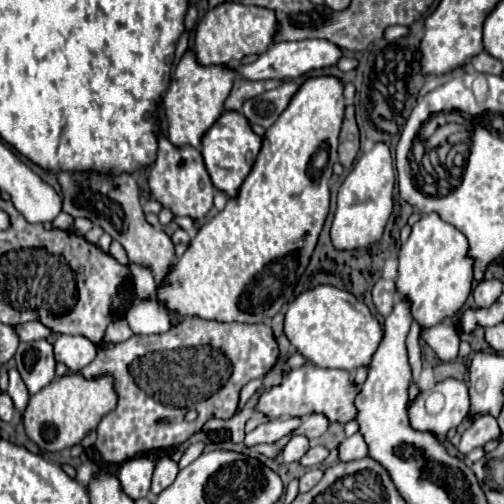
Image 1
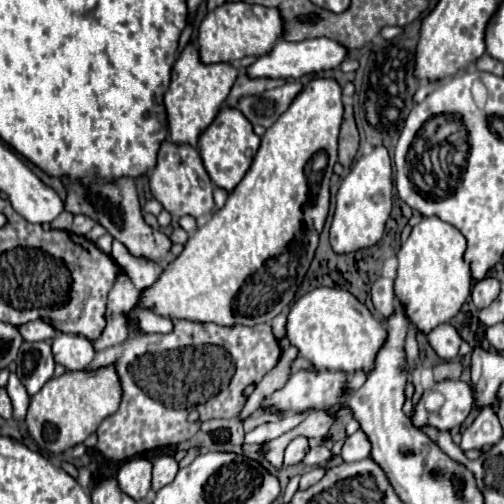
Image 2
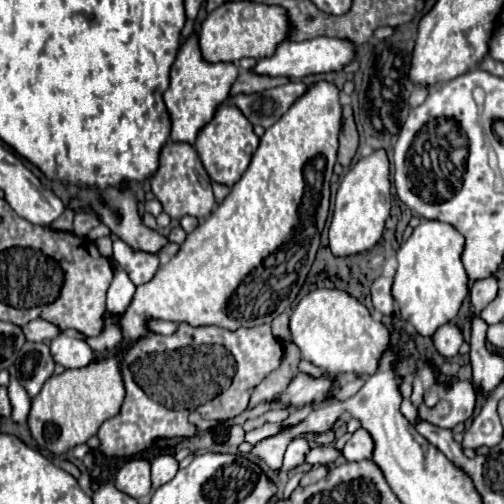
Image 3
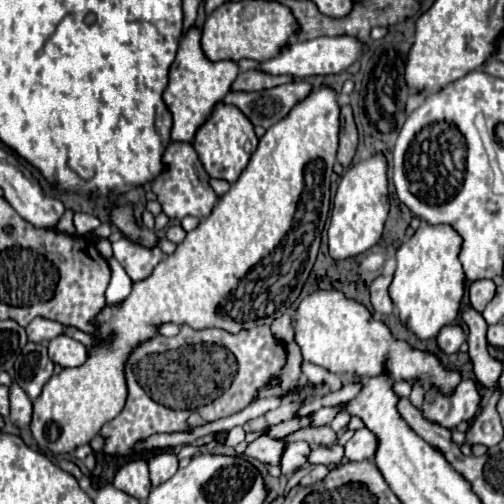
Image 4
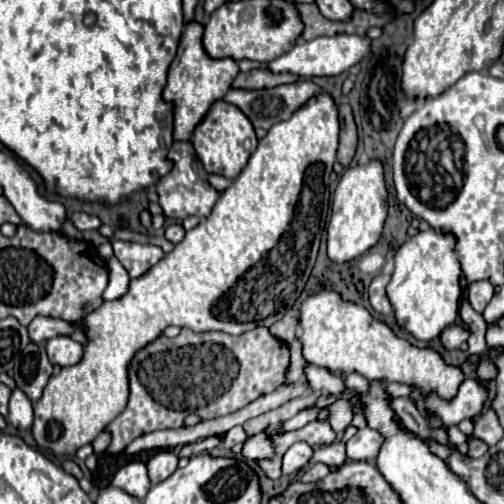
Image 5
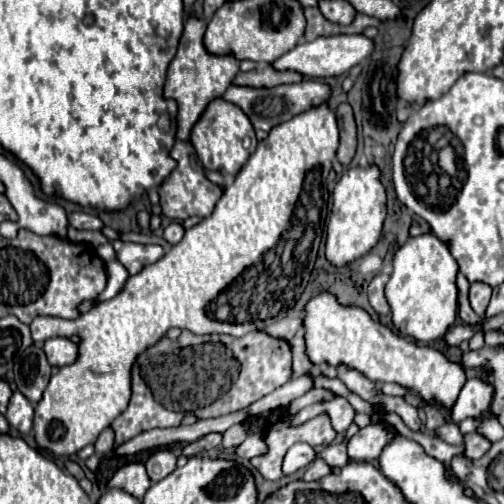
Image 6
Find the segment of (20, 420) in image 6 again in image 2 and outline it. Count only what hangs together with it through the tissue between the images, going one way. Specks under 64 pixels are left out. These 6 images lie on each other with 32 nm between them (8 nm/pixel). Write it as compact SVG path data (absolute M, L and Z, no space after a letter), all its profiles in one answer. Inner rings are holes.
M10 372L10 382L6 386L8 390L8 396L12 400L12 406L14 406L14 416L24 420L26 416L26 410L28 410L28 402L30 402L30 396L24 388L24 384L20 382L20 378L16 376L16 372Z

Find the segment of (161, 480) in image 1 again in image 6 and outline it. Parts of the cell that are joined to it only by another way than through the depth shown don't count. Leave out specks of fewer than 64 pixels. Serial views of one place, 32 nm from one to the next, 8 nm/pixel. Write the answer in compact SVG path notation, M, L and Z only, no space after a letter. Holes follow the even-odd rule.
M172 450L154 452L146 462L146 470L148 470L148 476L152 482L164 480L168 474L172 474L176 470L176 454Z

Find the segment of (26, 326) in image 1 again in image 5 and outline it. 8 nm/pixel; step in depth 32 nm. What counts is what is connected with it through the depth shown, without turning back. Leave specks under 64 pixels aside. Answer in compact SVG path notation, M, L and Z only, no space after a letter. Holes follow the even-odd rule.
M36 316L28 326L28 334L32 342L39 344L60 334L70 334L74 328L74 324L64 324L62 320Z

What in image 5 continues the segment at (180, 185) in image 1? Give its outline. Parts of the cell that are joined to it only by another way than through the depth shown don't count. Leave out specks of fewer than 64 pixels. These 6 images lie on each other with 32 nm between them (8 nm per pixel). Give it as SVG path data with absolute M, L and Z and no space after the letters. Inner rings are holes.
M174 142L168 150L166 156L174 166L172 170L162 176L156 182L156 192L158 192L158 202L164 210L166 218L174 218L174 220L184 220L186 216L208 216L218 200L218 192L208 184L208 174L204 170L204 166L200 164L194 148L190 142Z

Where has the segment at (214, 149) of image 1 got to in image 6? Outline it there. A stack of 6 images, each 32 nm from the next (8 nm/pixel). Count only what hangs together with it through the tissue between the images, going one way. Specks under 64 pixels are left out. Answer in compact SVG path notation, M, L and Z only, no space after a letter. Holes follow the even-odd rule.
M216 98L208 104L204 114L192 128L190 142L192 142L200 162L204 164L204 168L216 170L224 176L236 176L258 144L248 116L244 116L244 112L240 112L240 108L236 108L236 104L228 104L224 98Z

